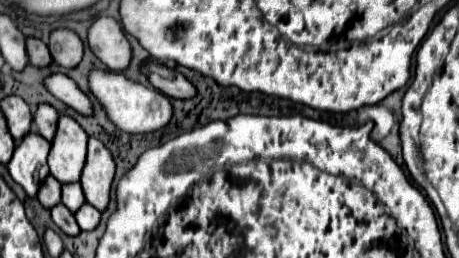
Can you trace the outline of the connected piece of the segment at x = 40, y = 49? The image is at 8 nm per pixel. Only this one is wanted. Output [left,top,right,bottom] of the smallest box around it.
[26,37,52,67]

